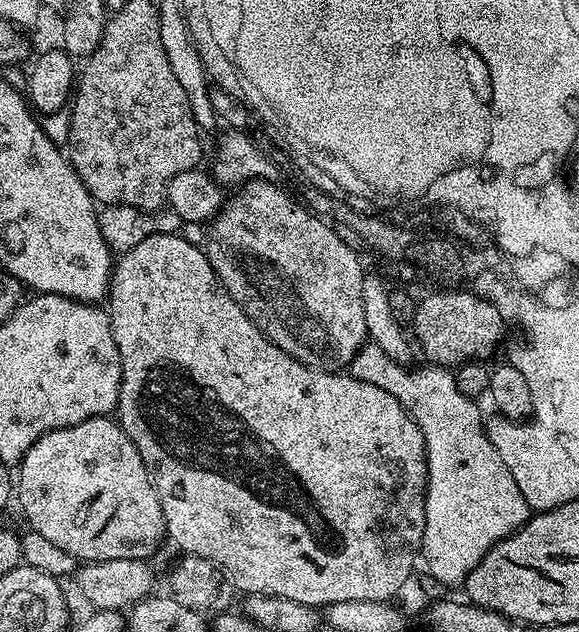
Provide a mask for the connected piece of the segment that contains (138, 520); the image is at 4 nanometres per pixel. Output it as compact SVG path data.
M96 417L86 419L72 427L62 427L56 431L45 433L25 453L25 457L17 464L17 471L19 471L19 479L17 475L17 499L19 495L19 507L23 510L24 517L27 518L28 524L26 526L30 530L41 534L51 544L63 549L65 553L71 554L77 561L82 561L84 564L117 561L118 558L133 558L147 561L150 560L150 555L162 543L165 543L167 526L161 513L161 501L157 497L157 489L145 469L145 461L141 461L141 453L137 453L133 441L129 441L129 437L123 432L123 428L119 426L114 418Z

